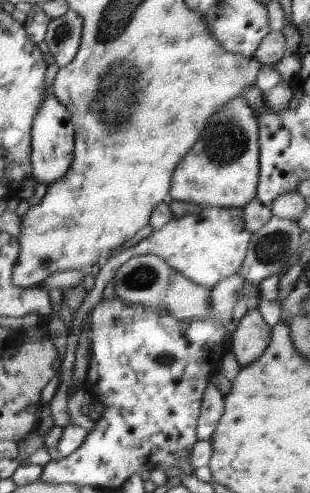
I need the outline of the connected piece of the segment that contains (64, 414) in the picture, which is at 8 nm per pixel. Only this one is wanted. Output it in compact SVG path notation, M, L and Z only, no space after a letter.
M205 206L201 212L191 213L182 218L174 218L169 223L163 226L163 229L151 232L144 240L141 240L133 247L121 251L118 255L113 255L111 258L105 260L101 265L102 269L96 277L93 289L86 294L82 305L73 313L73 320L71 322L71 332L67 340L67 349L63 359L63 366L60 370L60 384L57 388L56 394L49 402L51 418L54 424L65 428L70 424L70 416L68 413L68 394L71 377L73 376L73 363L75 362L75 350L81 335L82 322L87 311L100 303L103 296L103 289L106 284L113 279L115 272L130 261L131 258L139 257L147 254L154 254L166 263L169 263L174 270L177 270L187 279L199 283L203 286L213 288L225 278L237 275L242 269L242 264L245 262L246 253L249 252L250 239L253 234L245 230L244 211L239 207L211 207Z

